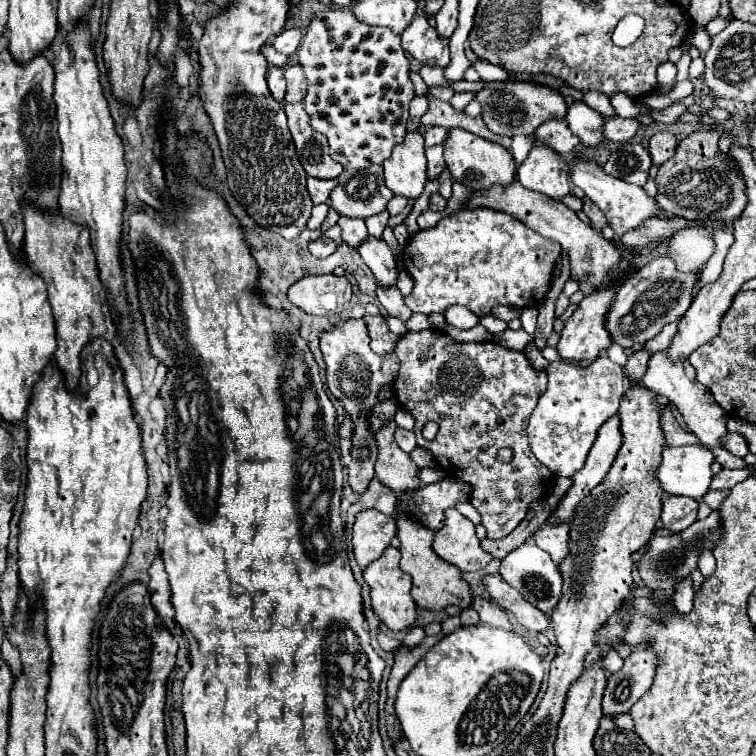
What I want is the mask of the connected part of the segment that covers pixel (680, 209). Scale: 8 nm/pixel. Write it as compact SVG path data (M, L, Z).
M713 128L693 132L685 136L673 158L661 164L655 184L655 200L667 214L683 216L687 220L715 220L715 222L733 222L747 206L745 180L735 164L733 156L725 156L719 146L719 136Z

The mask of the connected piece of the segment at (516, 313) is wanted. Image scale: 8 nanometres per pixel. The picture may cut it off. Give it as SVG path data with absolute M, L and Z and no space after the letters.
M495 306L491 310L493 316L497 316L499 320L503 322L511 322L513 318L519 318L521 316L521 308L513 308L513 306Z

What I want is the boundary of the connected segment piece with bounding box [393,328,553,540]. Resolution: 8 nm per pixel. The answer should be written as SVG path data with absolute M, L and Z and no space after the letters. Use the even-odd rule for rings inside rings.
M421 330L407 332L399 338L395 354L401 360L399 374L393 384L393 392L397 402L409 410L415 418L415 436L417 446L431 450L435 462L451 476L471 484L471 504L481 514L481 524L487 528L489 538L503 538L525 518L531 502L545 498L549 492L549 484L553 482L553 474L537 462L527 444L527 420L537 406L539 396L545 392L547 374L533 370L531 362L523 352L509 350L497 342L481 342L481 344L459 344L453 342L445 332L439 330ZM427 422L437 422L439 432L433 440L425 440L421 430ZM499 448L511 448L515 458L511 464L497 462L495 454Z

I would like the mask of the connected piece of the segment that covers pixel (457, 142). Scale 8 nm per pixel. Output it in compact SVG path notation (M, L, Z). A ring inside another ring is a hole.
M453 128L449 130L449 136L443 148L445 148L445 164L451 176L471 190L485 190L491 186L509 186L515 180L517 166L515 166L513 154L505 150L503 146L497 146L495 142L477 138L475 134L469 134L467 130Z

